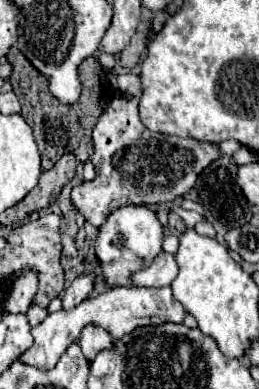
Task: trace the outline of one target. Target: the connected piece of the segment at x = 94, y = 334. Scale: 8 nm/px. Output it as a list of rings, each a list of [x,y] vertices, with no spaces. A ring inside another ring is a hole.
[[[86,325],[80,333],[78,345],[80,345],[84,357],[88,361],[92,361],[98,351],[108,349],[112,345],[112,335],[106,329],[100,329],[98,325]]]

